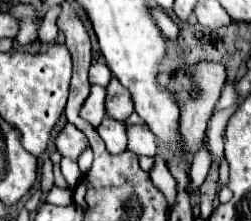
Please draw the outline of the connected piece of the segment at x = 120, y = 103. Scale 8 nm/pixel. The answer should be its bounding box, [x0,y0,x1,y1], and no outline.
[106,76,134,122]

